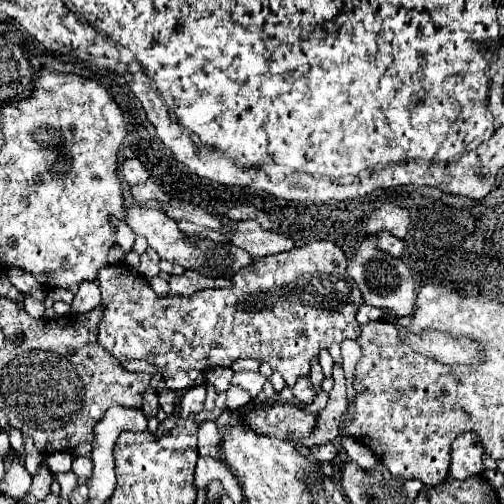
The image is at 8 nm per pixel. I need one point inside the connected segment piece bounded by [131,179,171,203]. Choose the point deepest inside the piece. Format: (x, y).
(143, 193)

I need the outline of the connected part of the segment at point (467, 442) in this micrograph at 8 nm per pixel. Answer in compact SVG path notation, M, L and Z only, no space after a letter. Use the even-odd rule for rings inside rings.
M463 433L451 443L451 469L449 477L467 479L469 475L483 473L483 443L477 433Z

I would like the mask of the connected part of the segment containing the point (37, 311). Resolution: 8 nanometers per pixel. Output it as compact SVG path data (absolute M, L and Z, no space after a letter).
M30 295L24 296L25 311L36 319L44 317L45 306L43 302L33 299Z

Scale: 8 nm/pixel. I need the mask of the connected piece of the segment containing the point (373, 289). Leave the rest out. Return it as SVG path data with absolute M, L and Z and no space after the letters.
M369 236L361 241L361 245L352 248L352 257L347 260L347 273L357 283L367 305L393 309L399 317L413 313L417 283L401 259L393 259L391 255L377 249L376 236Z

